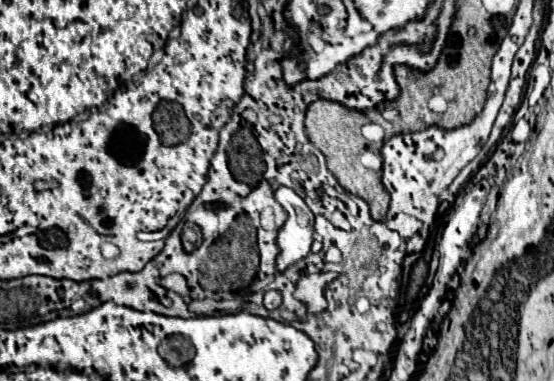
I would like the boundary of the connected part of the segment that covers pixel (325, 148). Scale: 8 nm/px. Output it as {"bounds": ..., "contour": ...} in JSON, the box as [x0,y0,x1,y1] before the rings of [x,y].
{"bounds":[305,100,399,220],"contour":[[[315,100],[307,112],[305,112],[305,132],[309,136],[309,140],[313,142],[313,146],[317,146],[323,156],[327,158],[327,168],[329,172],[339,178],[339,184],[343,186],[345,192],[355,194],[359,198],[363,198],[369,204],[371,210],[371,218],[373,220],[383,220],[389,208],[389,194],[381,184],[381,172],[377,170],[369,170],[359,162],[359,154],[363,150],[369,150],[371,144],[361,136],[361,126],[367,122],[377,122],[385,128],[387,138],[399,134],[399,120],[395,124],[389,124],[381,118],[379,108],[371,108],[371,110],[351,110],[341,106],[339,102],[329,102],[329,100]]]}

